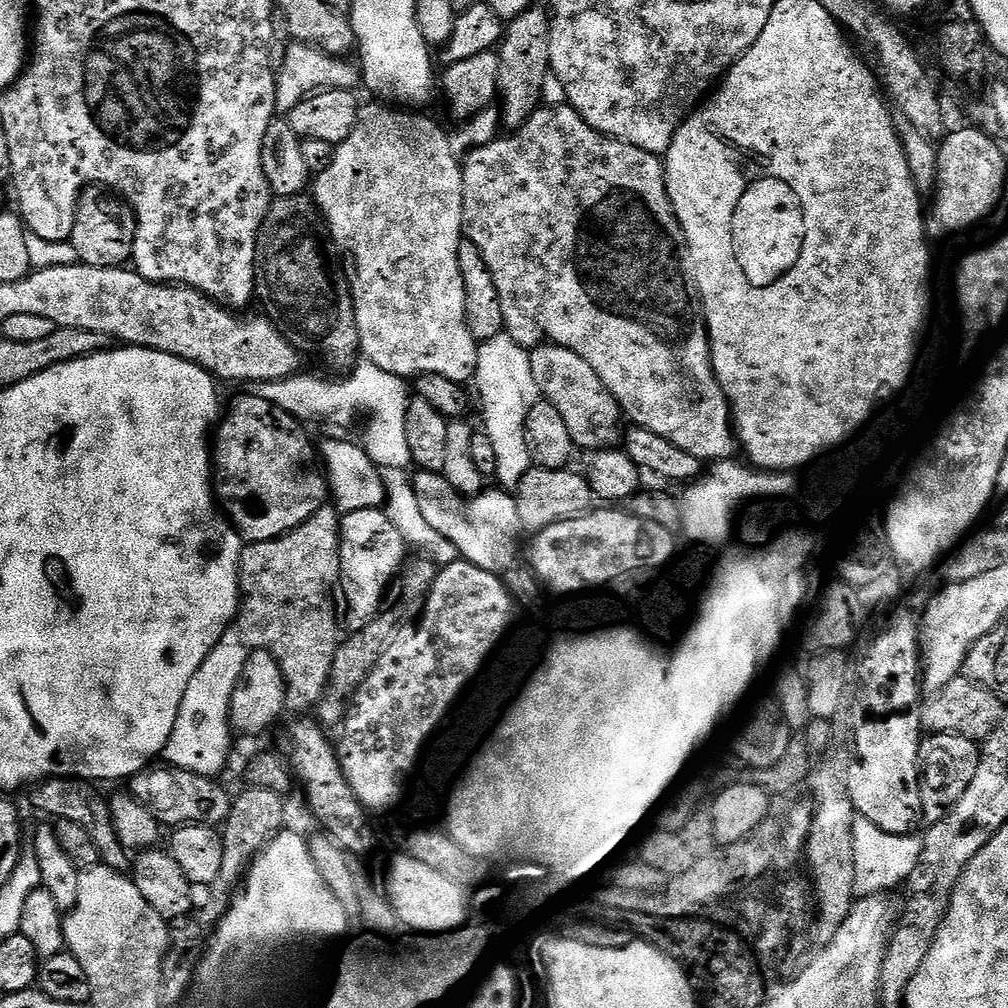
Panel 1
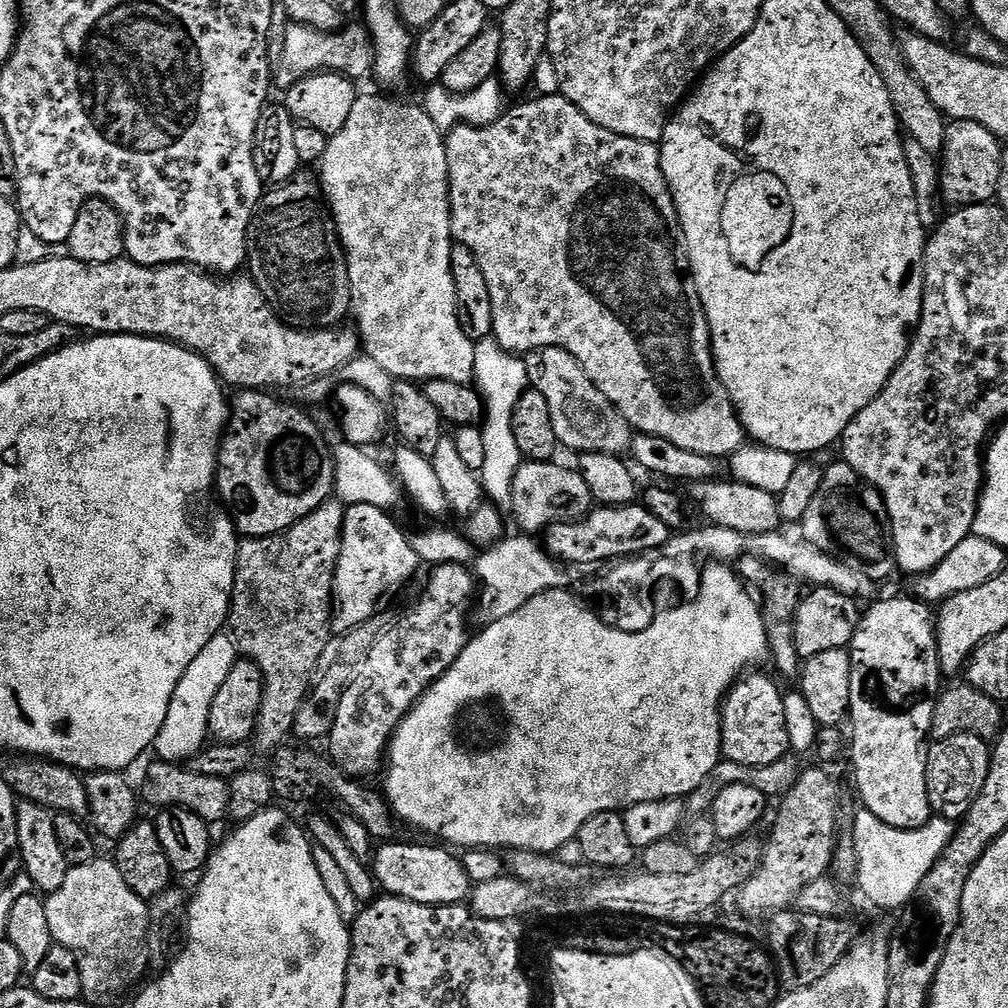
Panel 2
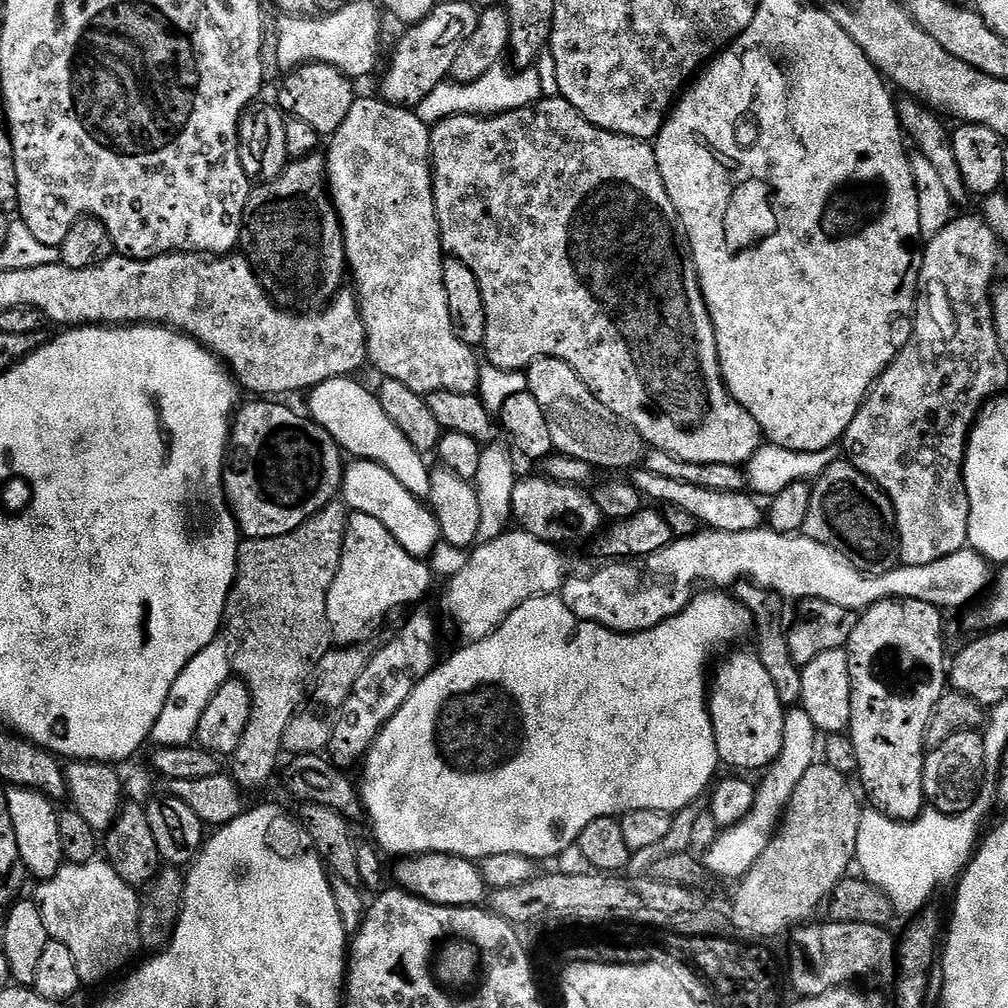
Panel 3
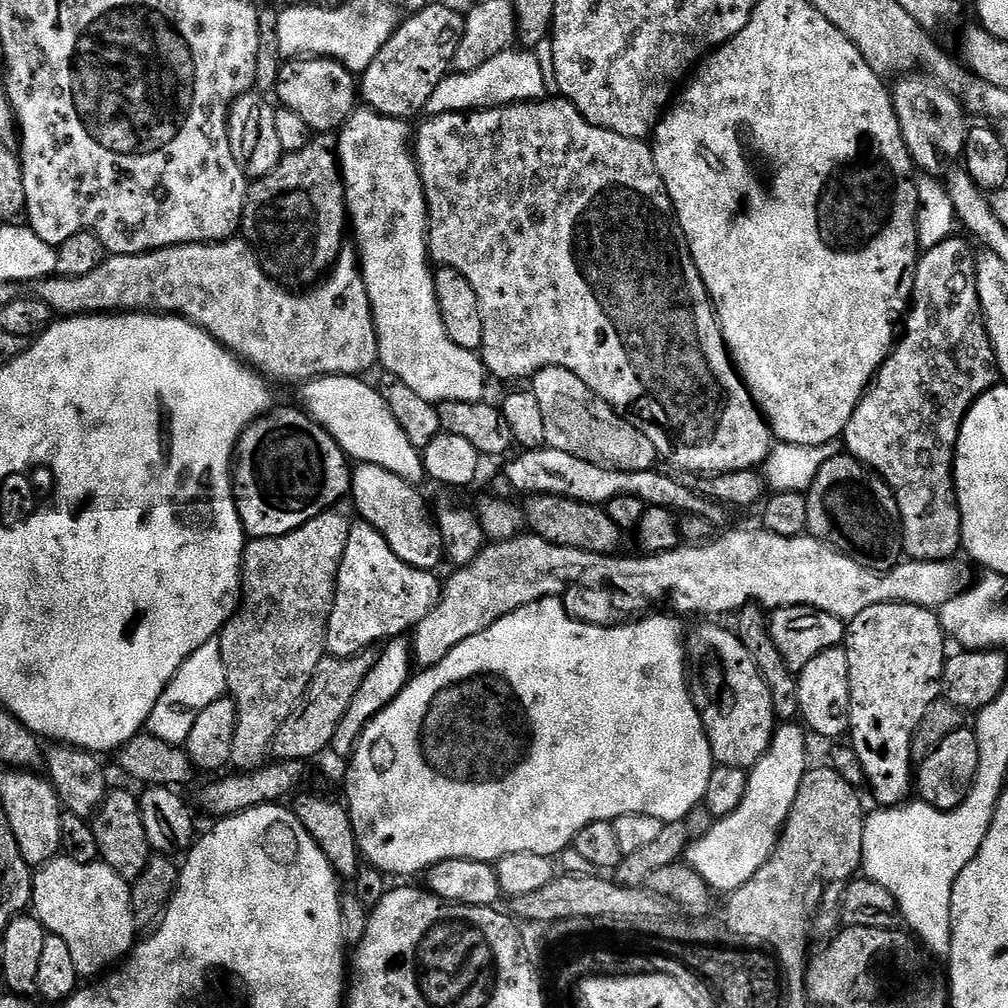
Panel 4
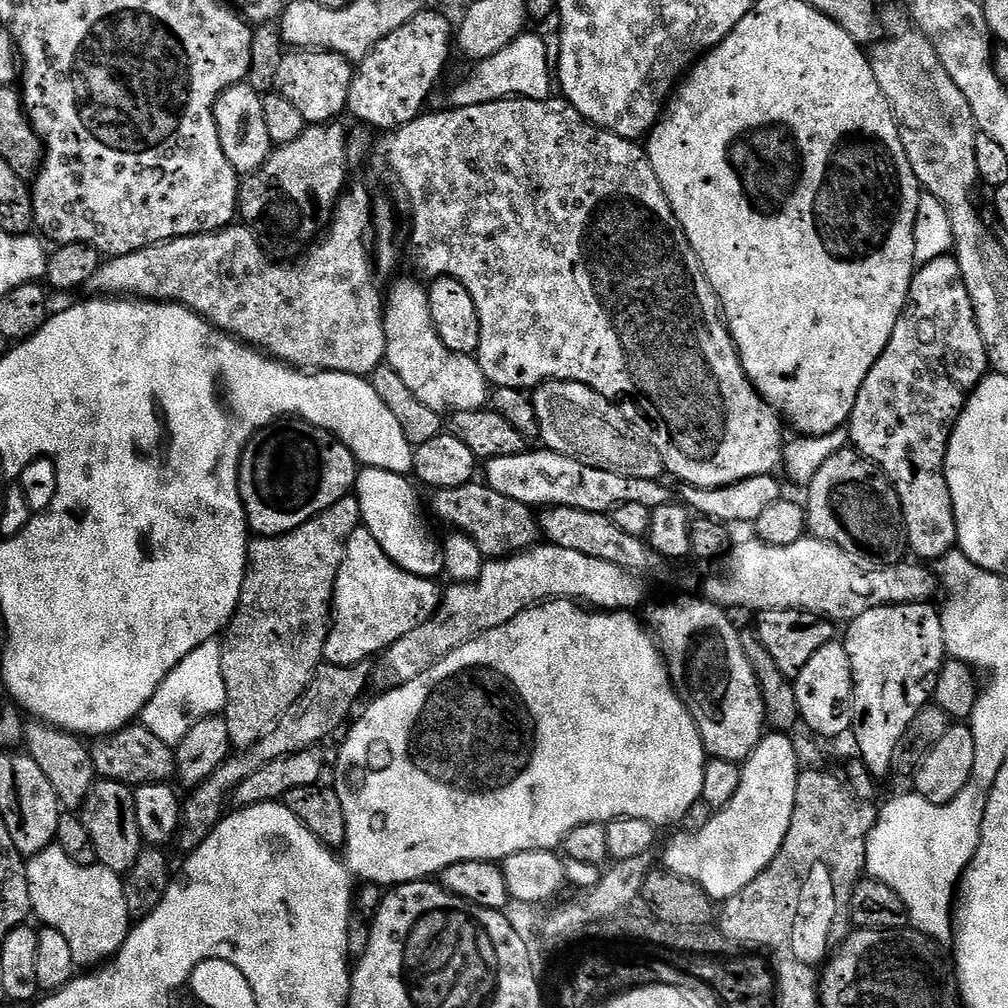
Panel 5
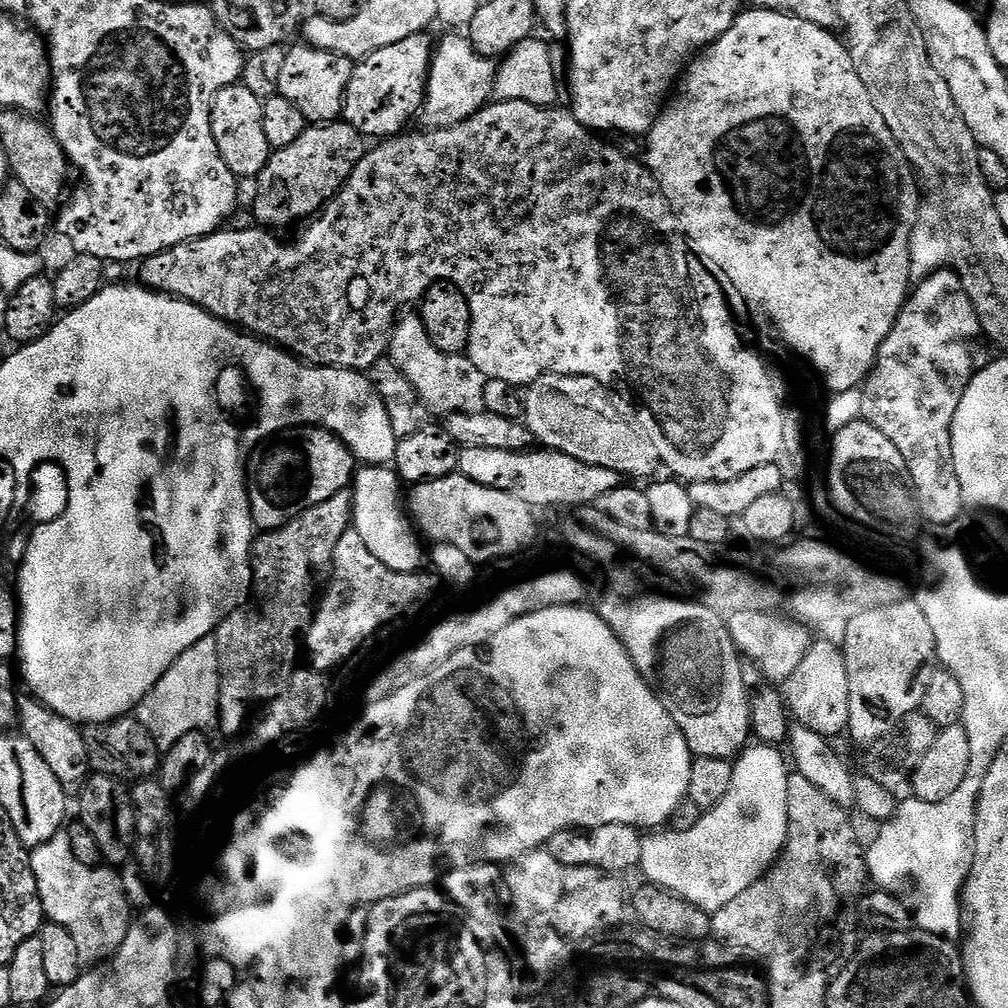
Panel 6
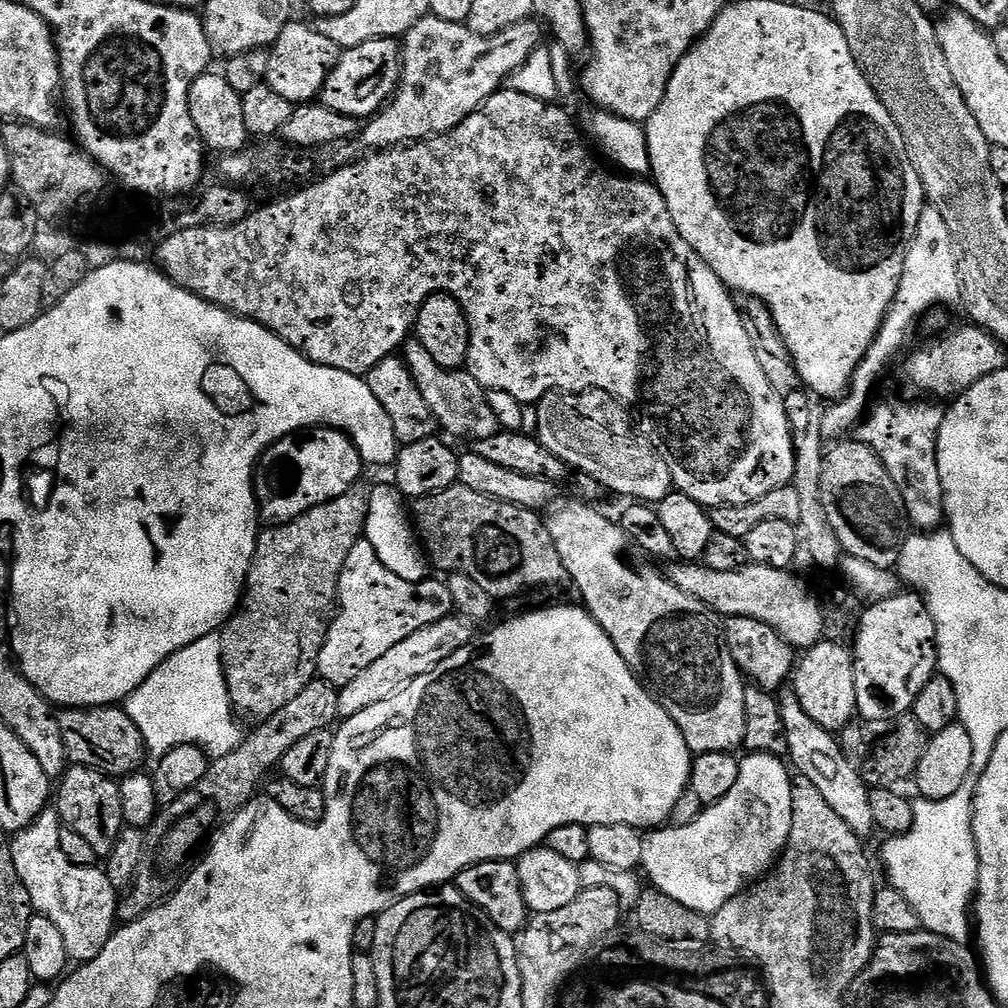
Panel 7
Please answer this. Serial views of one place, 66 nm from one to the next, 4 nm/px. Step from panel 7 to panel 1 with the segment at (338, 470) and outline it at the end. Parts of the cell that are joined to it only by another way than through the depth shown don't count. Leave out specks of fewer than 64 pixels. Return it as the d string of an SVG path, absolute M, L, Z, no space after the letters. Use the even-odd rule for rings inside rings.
M253 394L238 397L226 416L227 412L214 432L214 443L210 448L210 479L215 499L228 523L241 537L249 536L246 538L253 542L274 539L305 520L311 520L327 501L324 499L329 499L330 490L318 459L317 445L315 448L311 438L304 433L305 425L286 410Z

